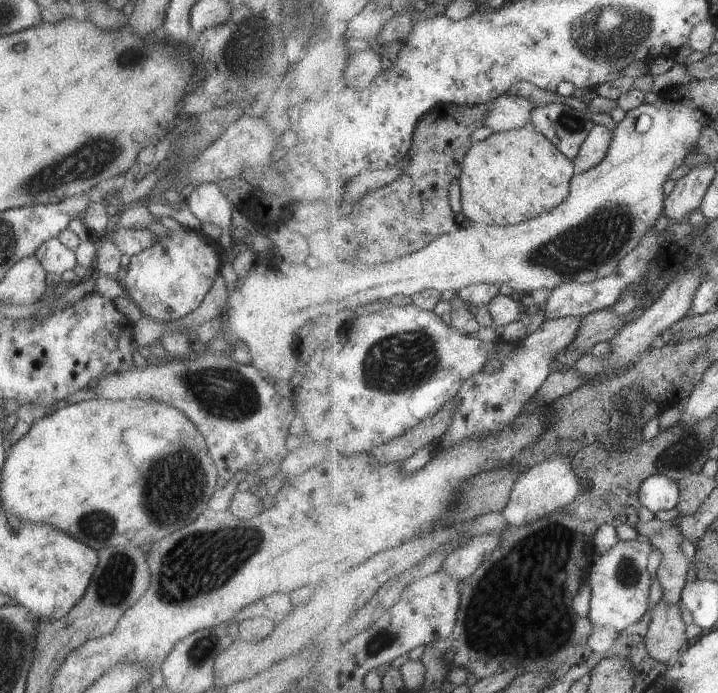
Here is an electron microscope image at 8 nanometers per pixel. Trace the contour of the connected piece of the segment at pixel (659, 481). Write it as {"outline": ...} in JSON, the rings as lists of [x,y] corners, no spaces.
{"outline":[[[657,474],[643,481],[640,488],[639,505],[651,512],[676,508],[680,499],[679,483],[671,478]]]}

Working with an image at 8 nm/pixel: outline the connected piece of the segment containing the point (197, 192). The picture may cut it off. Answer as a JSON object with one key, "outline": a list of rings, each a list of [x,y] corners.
{"outline":[[[217,183],[193,186],[185,205],[199,222],[213,224],[219,228],[231,228],[233,205],[219,190]]]}

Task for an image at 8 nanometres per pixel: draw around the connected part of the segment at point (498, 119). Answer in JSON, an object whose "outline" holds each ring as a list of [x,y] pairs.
{"outline":[[[503,93],[489,102],[489,114],[484,126],[495,133],[531,126],[533,110],[537,105],[528,97]]]}

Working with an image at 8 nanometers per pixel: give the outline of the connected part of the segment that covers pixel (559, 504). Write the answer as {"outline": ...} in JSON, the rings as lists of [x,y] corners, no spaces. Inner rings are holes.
{"outline":[[[555,454],[555,456],[547,458],[545,462],[530,467],[515,482],[511,502],[505,510],[502,510],[509,525],[527,526],[527,524],[533,524],[545,515],[569,506],[577,498],[581,485],[575,472],[573,472],[571,461],[567,462],[567,457],[565,454]]]}

